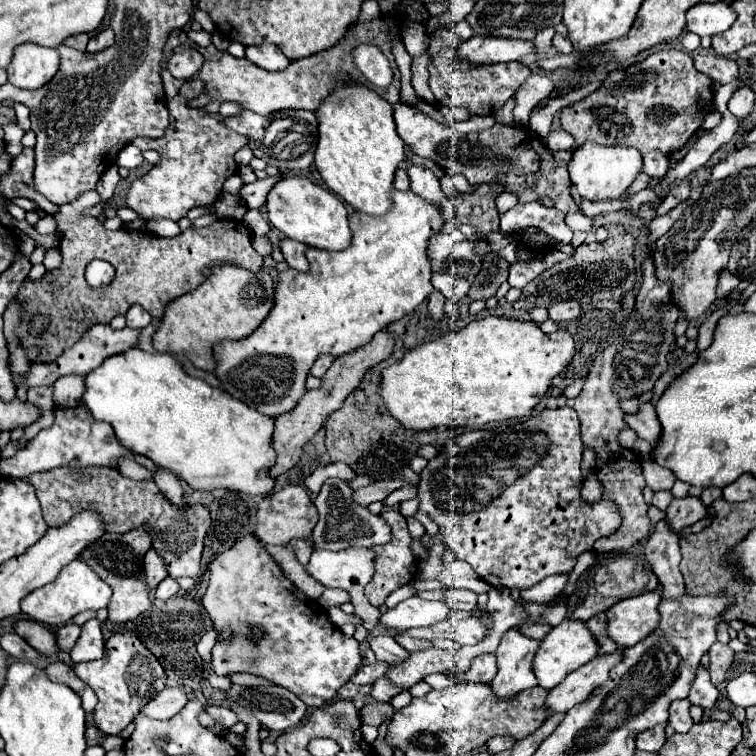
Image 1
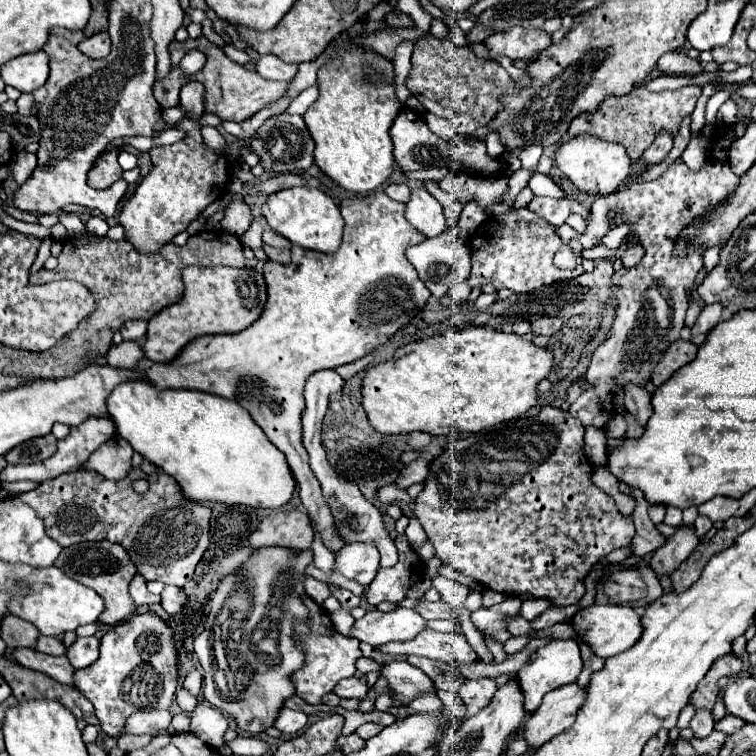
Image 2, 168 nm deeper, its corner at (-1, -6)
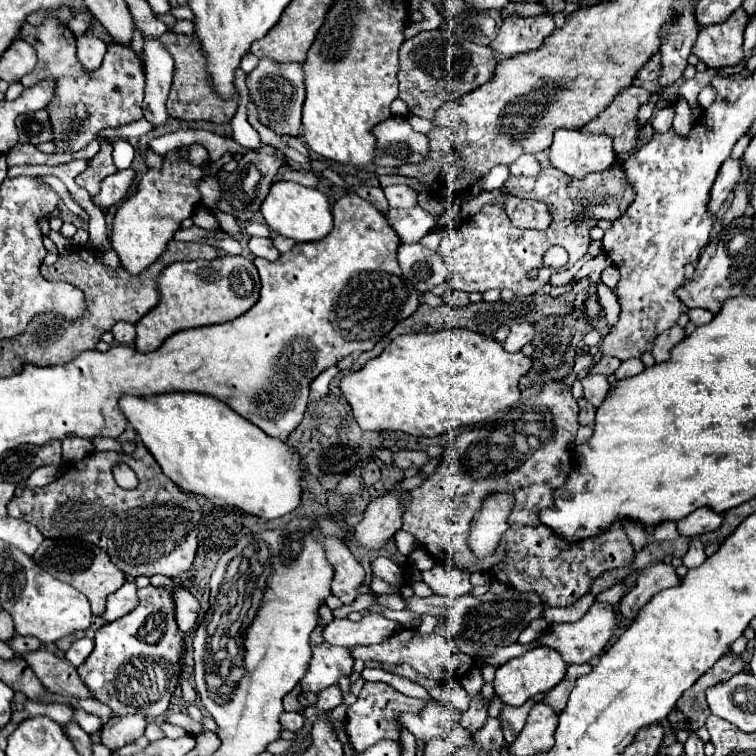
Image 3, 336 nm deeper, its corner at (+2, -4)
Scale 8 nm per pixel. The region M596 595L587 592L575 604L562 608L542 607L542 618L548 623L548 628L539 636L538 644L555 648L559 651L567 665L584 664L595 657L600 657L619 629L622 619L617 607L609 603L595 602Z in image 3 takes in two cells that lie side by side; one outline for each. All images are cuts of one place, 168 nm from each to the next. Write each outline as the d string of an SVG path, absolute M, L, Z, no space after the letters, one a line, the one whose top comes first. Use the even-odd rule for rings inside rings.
M587 592L580 597L575 604L562 608L542 607L542 618L548 623L548 626L561 624L563 622L575 622L581 619L589 610L589 607L595 602L596 595Z
M594 602L587 613L578 621L548 626L545 632L539 636L538 644L555 648L568 666L584 664L591 661L591 659L595 659L595 657L600 657L621 623L622 619L617 607L611 606L609 603Z

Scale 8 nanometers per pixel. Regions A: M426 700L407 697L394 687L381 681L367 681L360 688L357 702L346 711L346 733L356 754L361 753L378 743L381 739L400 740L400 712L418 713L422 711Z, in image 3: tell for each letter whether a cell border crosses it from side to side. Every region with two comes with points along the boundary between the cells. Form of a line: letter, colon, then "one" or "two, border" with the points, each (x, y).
A: one

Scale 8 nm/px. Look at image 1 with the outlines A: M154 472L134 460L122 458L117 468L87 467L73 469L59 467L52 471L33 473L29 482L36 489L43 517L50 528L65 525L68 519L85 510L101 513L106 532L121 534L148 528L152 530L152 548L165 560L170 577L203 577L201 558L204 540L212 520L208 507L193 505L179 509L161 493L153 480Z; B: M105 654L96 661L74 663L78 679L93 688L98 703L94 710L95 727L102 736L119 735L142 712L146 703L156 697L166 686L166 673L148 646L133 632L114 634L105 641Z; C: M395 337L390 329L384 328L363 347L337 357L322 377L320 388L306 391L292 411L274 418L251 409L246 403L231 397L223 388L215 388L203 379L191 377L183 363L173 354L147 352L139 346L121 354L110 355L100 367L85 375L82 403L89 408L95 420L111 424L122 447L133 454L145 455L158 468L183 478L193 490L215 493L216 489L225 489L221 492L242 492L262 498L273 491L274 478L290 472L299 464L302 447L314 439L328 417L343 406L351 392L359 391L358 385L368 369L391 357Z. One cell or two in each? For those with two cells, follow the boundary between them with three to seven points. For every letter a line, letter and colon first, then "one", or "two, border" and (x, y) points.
A: two, border (117, 468), (129, 478), (153, 481)
B: one
C: two, border (274, 418), (270, 446), (275, 453), (275, 459), (267, 472), (273, 478)

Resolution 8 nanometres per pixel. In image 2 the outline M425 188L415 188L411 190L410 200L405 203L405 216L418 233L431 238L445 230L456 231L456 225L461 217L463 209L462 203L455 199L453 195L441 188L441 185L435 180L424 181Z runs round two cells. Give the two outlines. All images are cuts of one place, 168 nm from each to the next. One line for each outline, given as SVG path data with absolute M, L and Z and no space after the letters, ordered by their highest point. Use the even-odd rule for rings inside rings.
M435 180L424 181L424 186L426 191L442 205L446 217L447 230L456 231L456 225L458 225L463 209L462 203L449 192L443 190L441 185Z
M426 188L411 190L410 200L405 203L405 216L414 229L427 238L447 230L443 207Z

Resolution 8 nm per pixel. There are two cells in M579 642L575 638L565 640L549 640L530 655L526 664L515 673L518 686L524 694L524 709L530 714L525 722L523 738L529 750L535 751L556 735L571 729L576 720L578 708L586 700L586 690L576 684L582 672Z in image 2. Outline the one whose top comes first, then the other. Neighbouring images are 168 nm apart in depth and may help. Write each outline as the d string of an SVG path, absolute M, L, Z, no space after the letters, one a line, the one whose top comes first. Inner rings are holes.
M574 637L565 640L549 640L547 645L534 651L526 664L517 670L515 678L524 694L524 709L527 713L534 713L549 691L576 681L583 669L579 644Z
M576 682L553 689L542 698L541 704L525 722L523 738L529 750L535 751L556 735L571 729L578 708L586 700L586 690Z

